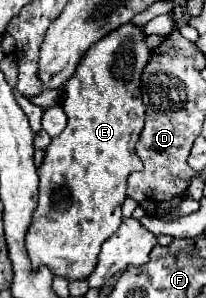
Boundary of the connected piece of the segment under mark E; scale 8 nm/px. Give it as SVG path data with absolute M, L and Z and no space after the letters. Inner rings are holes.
M126 23L94 43L80 59L76 73L66 81L62 107L68 115L68 125L46 147L44 161L38 169L40 199L26 231L26 251L34 271L46 265L52 275L64 277L66 281L88 279L98 261L100 245L118 231L122 223L120 207L126 197L126 177L142 169L142 161L136 157L134 147L144 127L146 109L140 95L140 73L146 59L150 59L150 49L144 45L142 29Z

